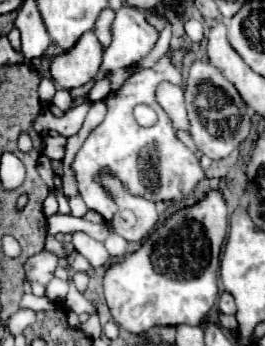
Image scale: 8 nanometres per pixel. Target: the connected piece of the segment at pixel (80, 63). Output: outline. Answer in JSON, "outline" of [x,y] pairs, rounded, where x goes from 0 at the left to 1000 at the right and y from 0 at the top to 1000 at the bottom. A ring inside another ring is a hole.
{"outline":[[[340,87],[294,110],[294,121],[196,168],[189,214],[219,254],[302,254],[340,237],[385,179],[385,139],[362,98]]]}

